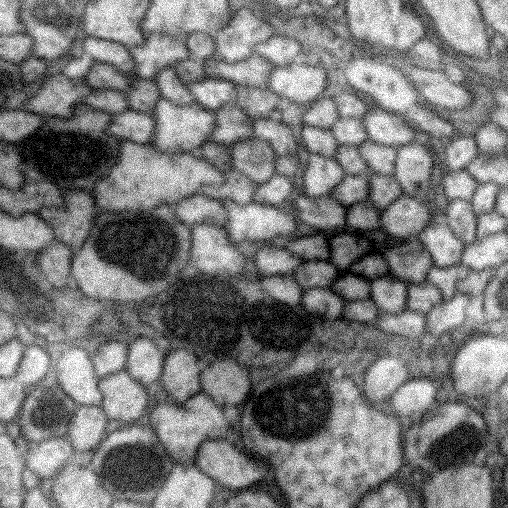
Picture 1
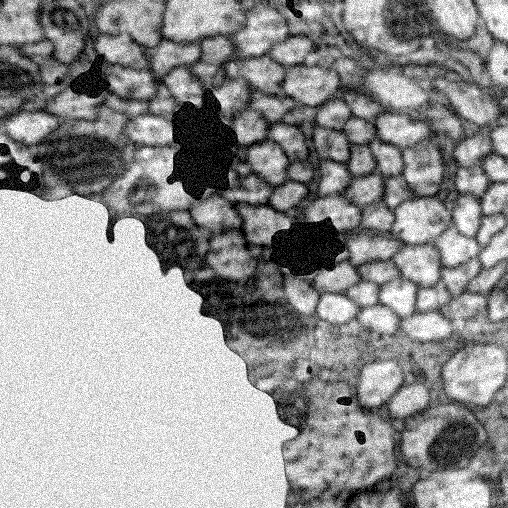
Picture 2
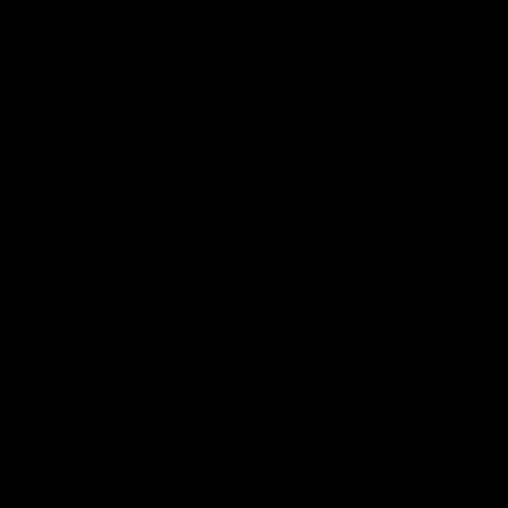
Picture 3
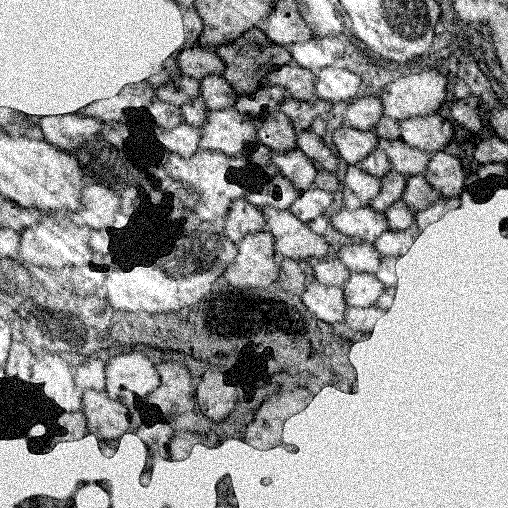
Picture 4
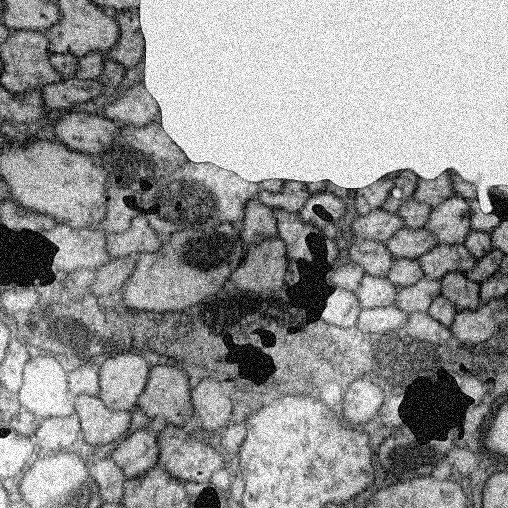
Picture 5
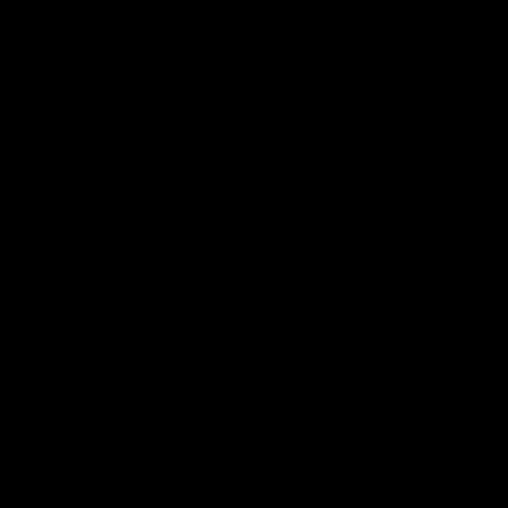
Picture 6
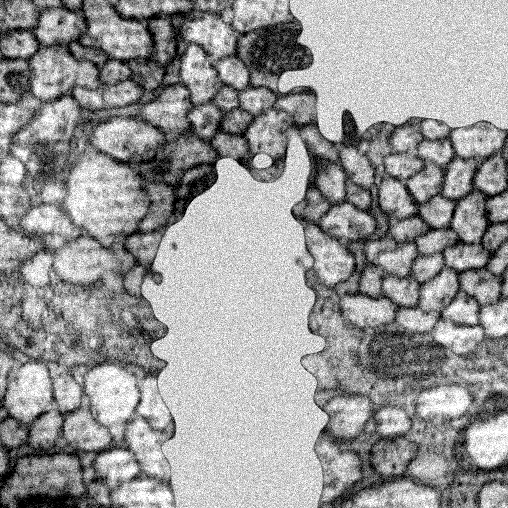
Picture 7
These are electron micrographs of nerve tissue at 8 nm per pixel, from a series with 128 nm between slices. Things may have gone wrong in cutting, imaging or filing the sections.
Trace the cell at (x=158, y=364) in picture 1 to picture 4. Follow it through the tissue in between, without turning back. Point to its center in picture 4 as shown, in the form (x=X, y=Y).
(x=130, y=377)

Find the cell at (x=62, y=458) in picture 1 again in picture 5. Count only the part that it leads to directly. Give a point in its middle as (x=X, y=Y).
(x=9, y=452)

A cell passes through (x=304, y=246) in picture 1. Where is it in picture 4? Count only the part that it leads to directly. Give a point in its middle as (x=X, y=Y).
(x=362, y=257)

